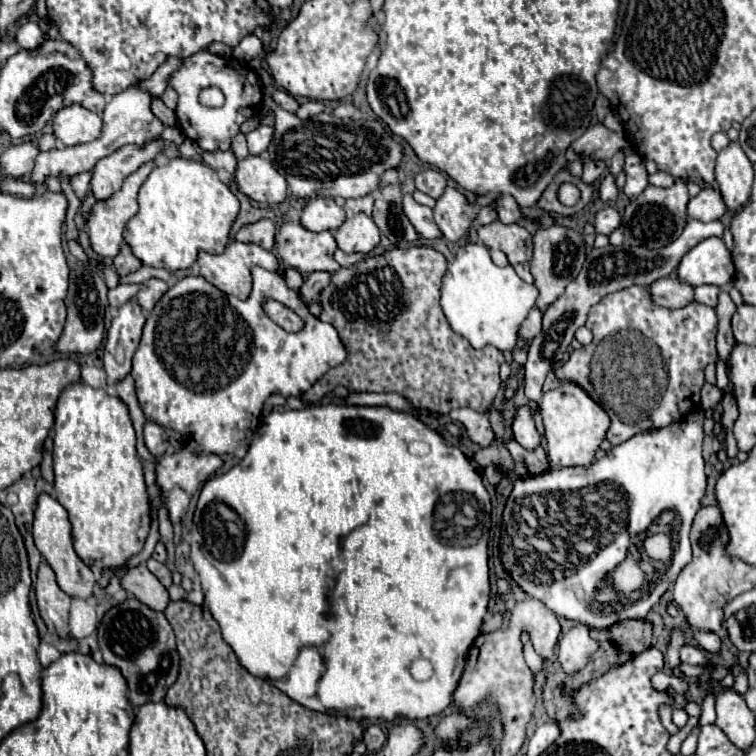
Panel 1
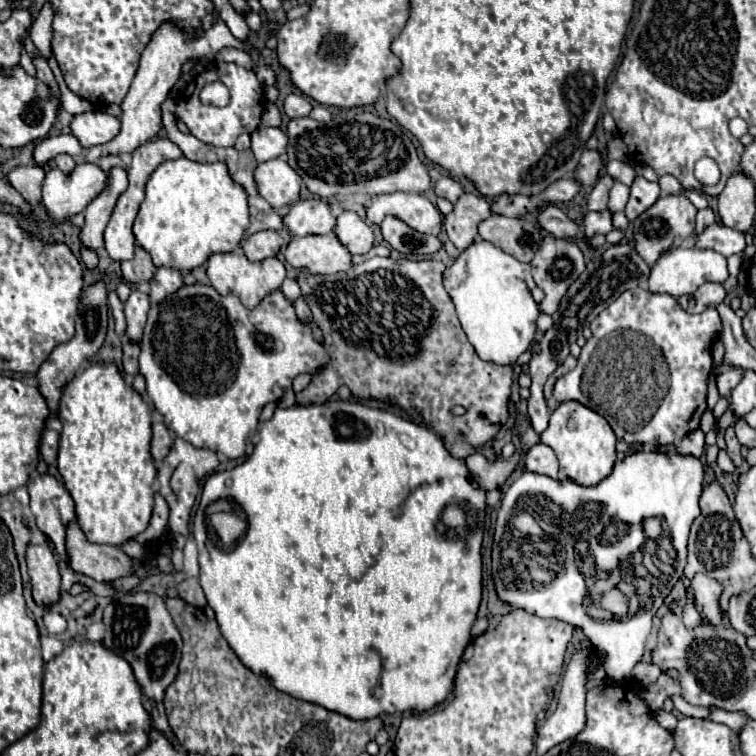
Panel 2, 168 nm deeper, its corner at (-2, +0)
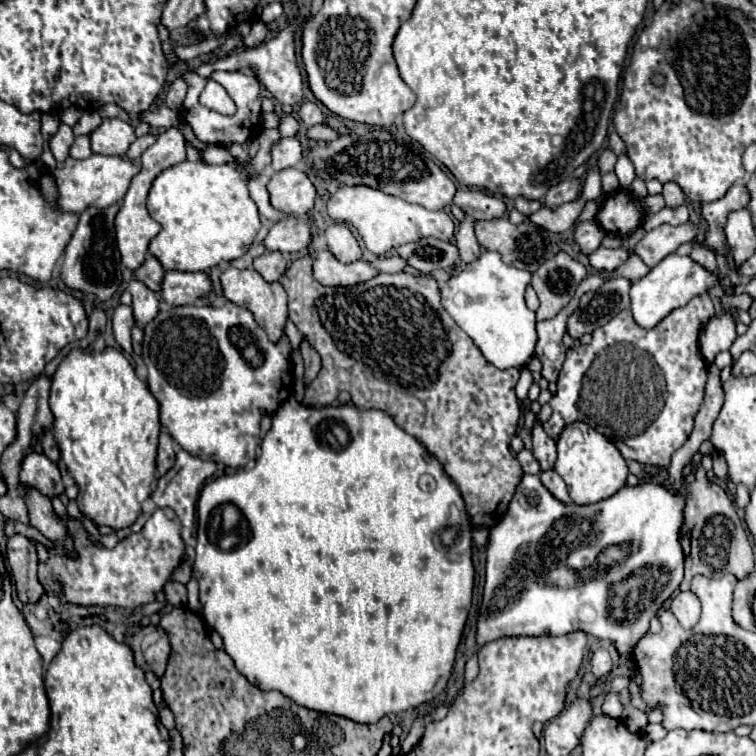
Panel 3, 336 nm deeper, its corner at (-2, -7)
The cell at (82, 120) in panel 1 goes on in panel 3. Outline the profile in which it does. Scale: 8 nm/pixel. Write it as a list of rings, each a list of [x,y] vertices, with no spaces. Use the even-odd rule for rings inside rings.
[[[105,118],[93,132],[91,132],[91,150],[95,154],[105,156],[123,156],[129,144],[135,140],[131,124],[119,118]]]

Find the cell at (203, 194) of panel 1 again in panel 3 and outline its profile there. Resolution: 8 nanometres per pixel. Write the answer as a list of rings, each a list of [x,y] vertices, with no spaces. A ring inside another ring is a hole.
[[[185,160],[163,170],[149,190],[147,210],[149,216],[161,224],[161,232],[149,244],[149,252],[161,262],[165,270],[205,272],[217,266],[221,260],[231,262],[235,258],[241,258],[249,250],[259,232],[259,212],[249,196],[247,180],[231,164],[211,166],[205,162]]]

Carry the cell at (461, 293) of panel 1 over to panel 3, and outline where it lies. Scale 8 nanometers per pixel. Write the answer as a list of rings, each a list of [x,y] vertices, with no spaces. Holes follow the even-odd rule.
[[[481,252],[481,256],[471,264],[461,264],[453,270],[447,284],[441,288],[443,308],[451,314],[461,330],[475,342],[483,352],[485,360],[499,370],[511,366],[523,368],[533,358],[537,332],[535,332],[535,312],[525,306],[525,286],[531,274],[507,266],[499,252]]]

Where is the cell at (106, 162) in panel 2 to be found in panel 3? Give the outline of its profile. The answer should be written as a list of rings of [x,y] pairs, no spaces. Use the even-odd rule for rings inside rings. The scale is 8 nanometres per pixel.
[[[145,134],[145,136],[141,136],[141,138],[135,138],[133,144],[129,146],[129,150],[127,150],[127,154],[125,154],[123,158],[135,162],[155,140],[157,140],[157,136],[153,136],[153,134]]]

